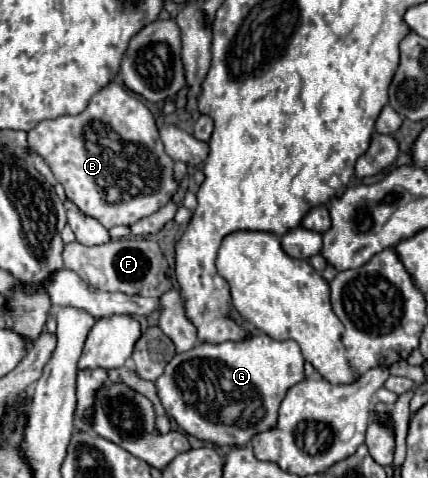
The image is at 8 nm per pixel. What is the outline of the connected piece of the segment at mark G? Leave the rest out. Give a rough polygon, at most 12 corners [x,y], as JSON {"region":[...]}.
{"region":[[261,333],[177,353],[155,385],[187,435],[247,445],[305,379]]}

